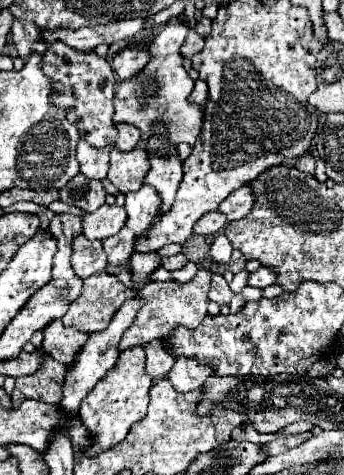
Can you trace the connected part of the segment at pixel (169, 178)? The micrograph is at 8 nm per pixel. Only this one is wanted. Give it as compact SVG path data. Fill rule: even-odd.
M150 154L150 170L146 174L144 184L152 186L162 200L160 214L152 220L150 226L154 226L160 220L160 216L170 210L180 180L182 180L182 160L176 154L166 158L164 156L158 158L158 154Z

